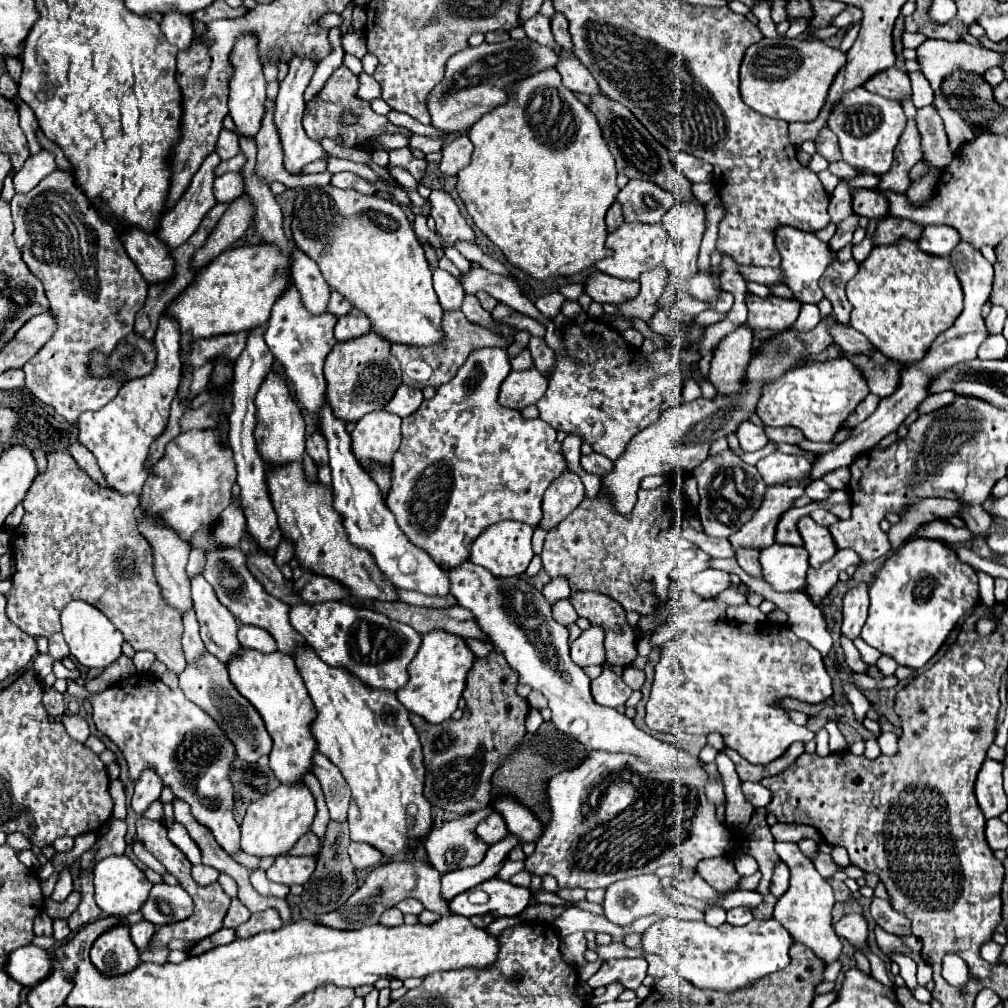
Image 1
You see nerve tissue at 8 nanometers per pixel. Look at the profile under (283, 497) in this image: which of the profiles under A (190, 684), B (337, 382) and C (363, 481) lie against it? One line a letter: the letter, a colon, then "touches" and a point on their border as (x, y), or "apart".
A: apart
B: apart
C: touches (357, 546)

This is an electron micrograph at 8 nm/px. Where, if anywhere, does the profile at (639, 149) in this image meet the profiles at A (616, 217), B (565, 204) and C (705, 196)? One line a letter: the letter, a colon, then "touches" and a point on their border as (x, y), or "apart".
A: apart
B: touches (604, 139)
C: touches (695, 195)

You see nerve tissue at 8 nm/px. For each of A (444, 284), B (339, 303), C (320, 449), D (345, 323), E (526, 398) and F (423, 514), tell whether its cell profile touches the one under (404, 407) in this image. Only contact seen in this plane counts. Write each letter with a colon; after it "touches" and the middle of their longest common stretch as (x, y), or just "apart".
A: apart
B: apart
C: apart
D: apart
E: apart
F: touches (414, 411)

